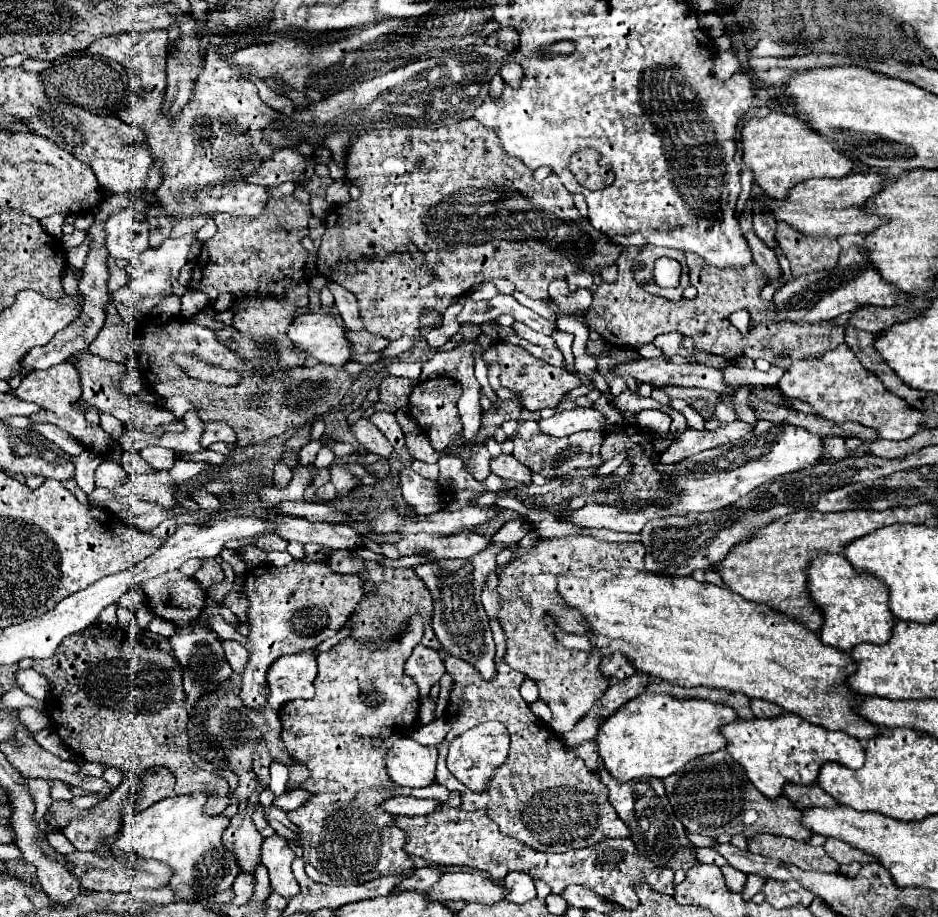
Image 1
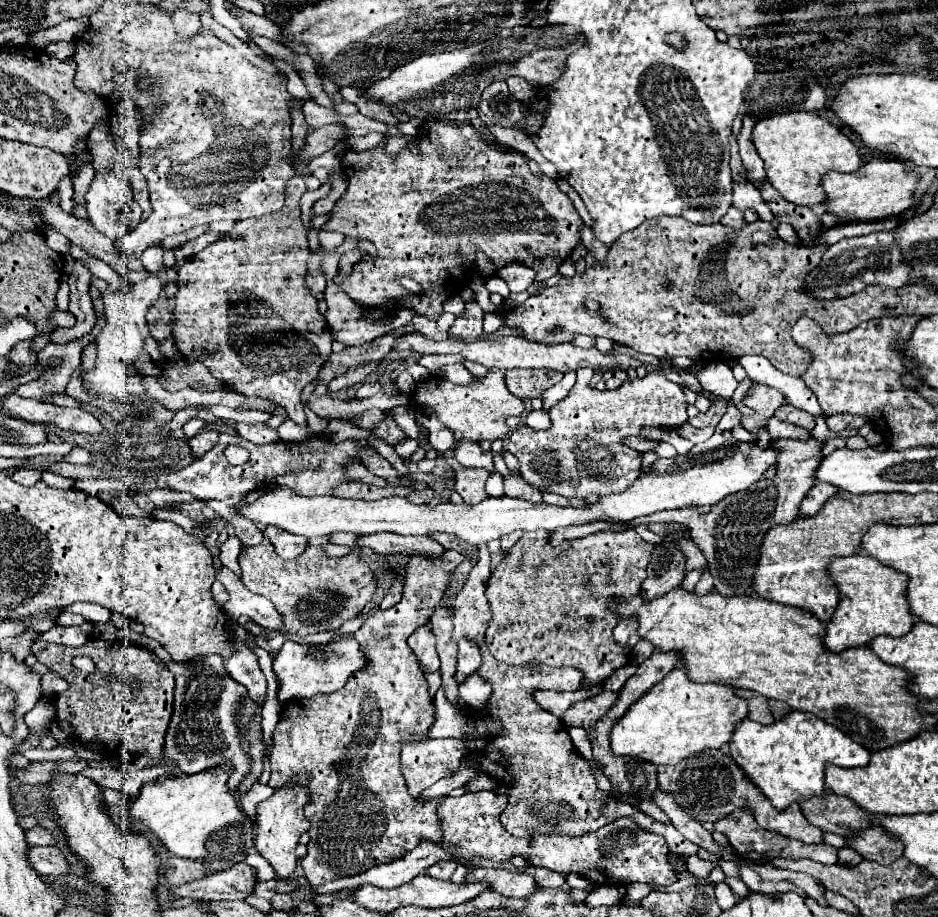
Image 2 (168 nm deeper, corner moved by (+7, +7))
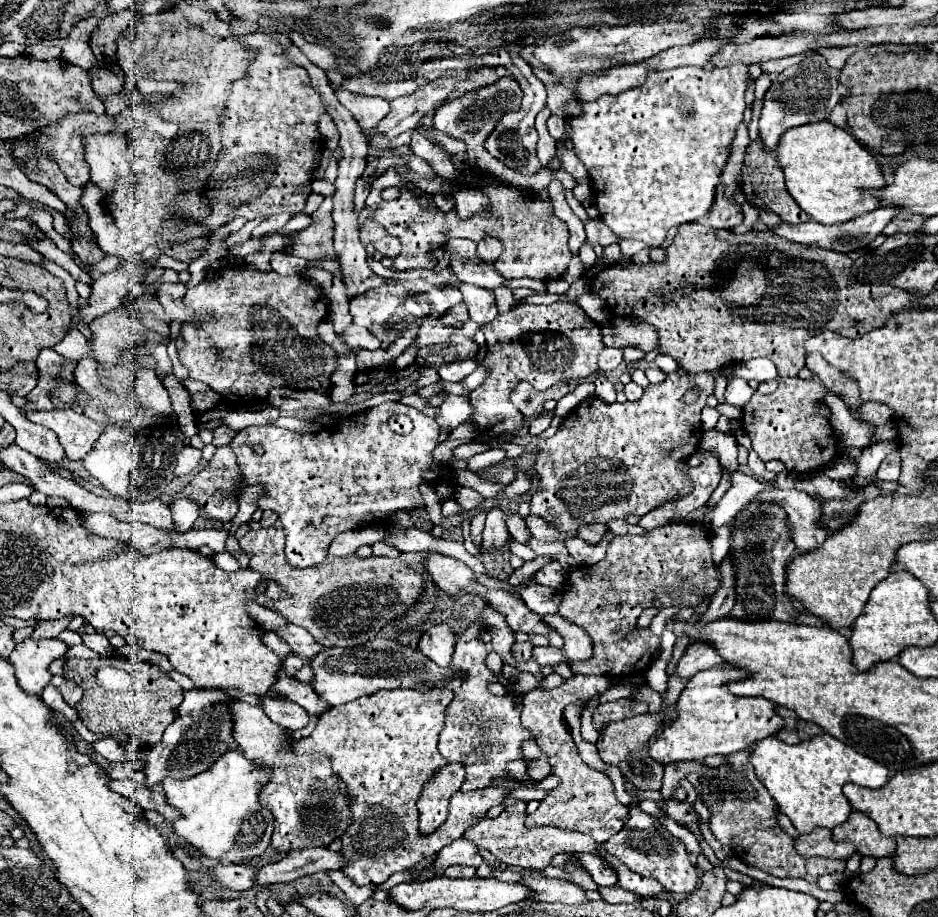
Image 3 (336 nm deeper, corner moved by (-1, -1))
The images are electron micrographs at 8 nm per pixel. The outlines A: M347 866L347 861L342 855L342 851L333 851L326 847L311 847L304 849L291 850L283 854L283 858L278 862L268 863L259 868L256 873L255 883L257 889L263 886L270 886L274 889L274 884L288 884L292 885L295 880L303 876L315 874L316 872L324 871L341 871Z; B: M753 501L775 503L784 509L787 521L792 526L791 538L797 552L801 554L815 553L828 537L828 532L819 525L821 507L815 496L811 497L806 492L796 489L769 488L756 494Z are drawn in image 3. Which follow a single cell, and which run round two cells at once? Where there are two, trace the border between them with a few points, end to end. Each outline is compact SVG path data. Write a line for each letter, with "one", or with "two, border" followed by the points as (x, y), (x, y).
A: one
B: one

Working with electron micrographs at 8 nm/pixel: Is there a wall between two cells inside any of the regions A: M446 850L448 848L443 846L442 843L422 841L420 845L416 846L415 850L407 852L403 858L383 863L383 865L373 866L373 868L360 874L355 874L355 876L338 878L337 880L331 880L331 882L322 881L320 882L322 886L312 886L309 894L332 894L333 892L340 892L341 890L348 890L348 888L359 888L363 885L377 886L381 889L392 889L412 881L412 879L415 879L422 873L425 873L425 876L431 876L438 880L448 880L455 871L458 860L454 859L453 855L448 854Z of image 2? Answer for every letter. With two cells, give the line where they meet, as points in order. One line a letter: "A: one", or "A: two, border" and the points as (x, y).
A: two, border (452, 858), (436, 861), (425, 872)

